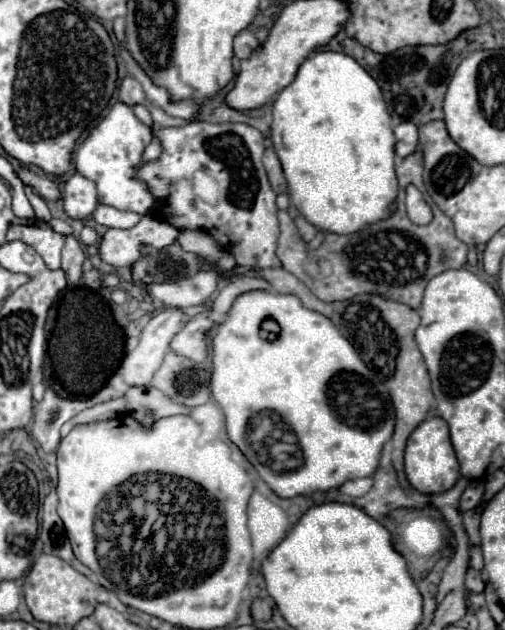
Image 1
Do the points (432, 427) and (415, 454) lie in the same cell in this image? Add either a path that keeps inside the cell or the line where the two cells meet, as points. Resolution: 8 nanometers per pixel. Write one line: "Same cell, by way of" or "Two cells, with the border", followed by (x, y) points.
Same cell, by way of (421, 439), (419, 447)

